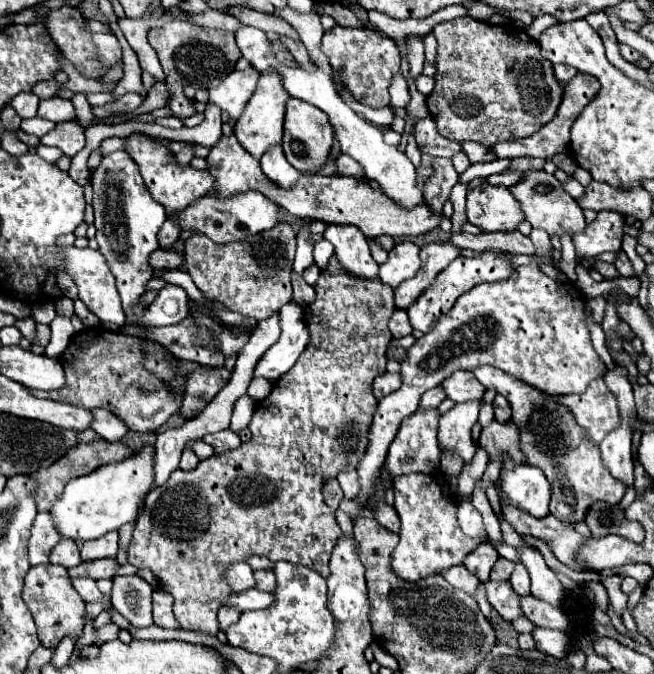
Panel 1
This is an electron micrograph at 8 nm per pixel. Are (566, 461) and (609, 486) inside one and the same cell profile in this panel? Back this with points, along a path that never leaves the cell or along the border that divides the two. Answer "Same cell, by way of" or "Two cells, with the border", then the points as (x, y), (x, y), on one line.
Same cell, by way of (587, 489)

